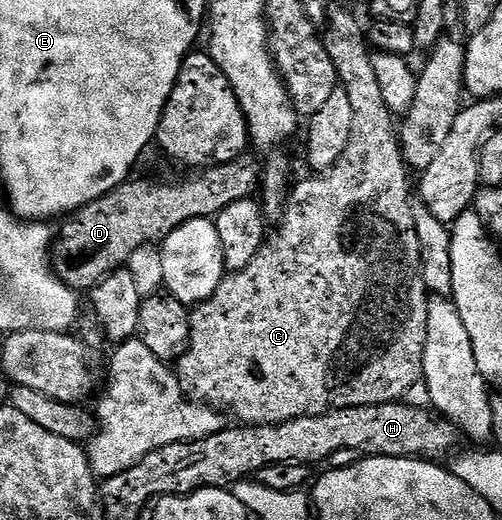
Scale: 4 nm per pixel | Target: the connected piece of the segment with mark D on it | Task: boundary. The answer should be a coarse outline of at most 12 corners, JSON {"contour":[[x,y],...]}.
{"contour":[[246,152],[174,186],[134,177],[60,223],[53,275],[88,292],[196,218],[254,197]]}

